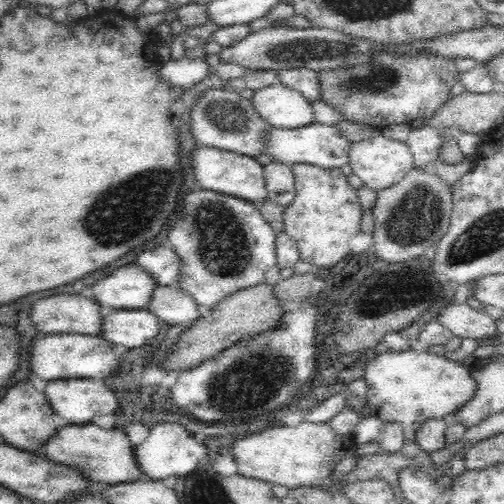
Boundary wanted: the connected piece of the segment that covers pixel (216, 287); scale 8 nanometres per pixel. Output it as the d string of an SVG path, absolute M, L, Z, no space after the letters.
M192 190L182 198L186 202L176 212L166 238L180 256L175 287L186 291L194 304L211 309L228 295L264 282L264 274L275 266L276 235L256 204L215 190Z

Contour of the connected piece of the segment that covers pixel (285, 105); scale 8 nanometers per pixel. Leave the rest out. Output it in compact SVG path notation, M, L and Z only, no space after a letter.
M280 82L255 90L250 103L272 127L300 128L314 123L310 101Z

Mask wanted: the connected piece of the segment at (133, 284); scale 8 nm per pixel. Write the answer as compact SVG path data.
M134 264L116 268L90 286L92 298L103 309L144 309L156 282Z

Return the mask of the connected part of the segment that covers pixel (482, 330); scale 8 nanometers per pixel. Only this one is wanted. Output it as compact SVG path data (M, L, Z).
M450 303L440 308L436 320L453 336L460 338L486 338L496 336L494 320L483 310L478 311L467 303Z

